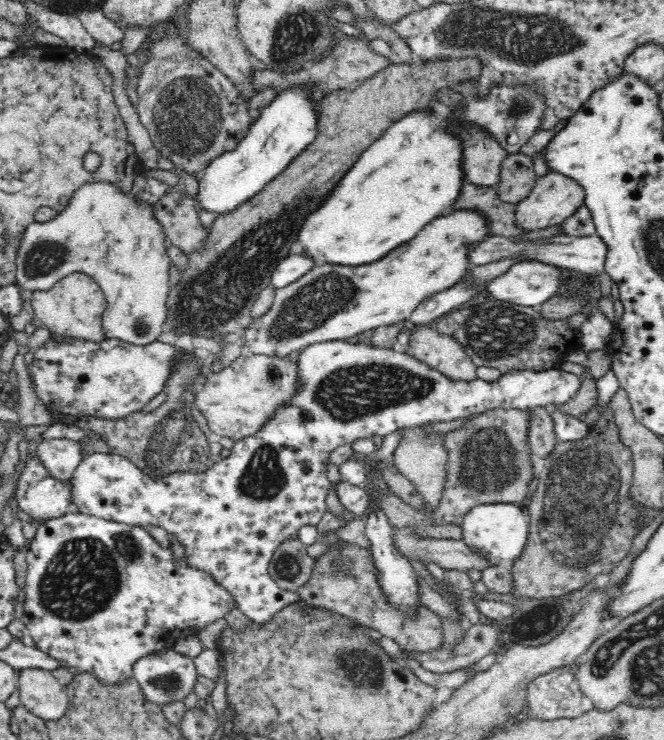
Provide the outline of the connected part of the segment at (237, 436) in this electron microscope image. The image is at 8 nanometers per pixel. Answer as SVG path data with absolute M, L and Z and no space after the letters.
M245 351L227 368L208 373L206 384L197 395L197 408L212 432L238 442L260 433L278 409L293 402L302 386L300 362L290 360L288 355L268 356Z

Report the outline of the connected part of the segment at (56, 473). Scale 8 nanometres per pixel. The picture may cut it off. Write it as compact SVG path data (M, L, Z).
M64 438L44 440L36 446L34 454L47 470L48 476L62 484L71 482L75 468L84 458L81 442Z

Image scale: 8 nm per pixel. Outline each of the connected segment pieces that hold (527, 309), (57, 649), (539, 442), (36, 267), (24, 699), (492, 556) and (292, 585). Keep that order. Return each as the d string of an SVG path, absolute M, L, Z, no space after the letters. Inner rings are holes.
M489 298L482 305L478 304L461 310L450 310L450 312L440 316L433 325L442 333L450 333L456 337L478 367L495 368L502 375L512 371L542 372L557 369L560 368L564 358L570 352L583 350L581 328L572 328L567 319L544 317L540 311L540 305L526 306Z
M81 513L65 514L58 518L41 522L26 551L28 568L24 588L24 614L22 621L36 643L36 648L46 652L53 658L66 661L66 668L73 672L94 672L102 681L107 683L117 683L126 677L132 676L131 666L138 658L146 656L146 654L152 654L152 652L160 652L164 648L172 648L178 638L186 637L192 629L200 632L208 623L224 617L227 610L236 607L236 602L231 594L227 593L221 586L216 585L209 574L191 569L185 564L185 560L175 560L170 547L160 548L147 529L139 526L123 525L119 522Z
M542 406L525 410L527 415L530 454L536 458L545 457L558 442L550 414Z
M112 181L83 182L52 220L31 222L22 231L15 254L15 280L24 289L34 292L52 288L69 274L87 274L100 285L107 300L106 310L102 314L106 338L120 338L136 345L147 345L162 334L164 322L168 318L166 302L172 288L168 277L171 264L168 244L166 231L154 214L152 203L138 198L130 190L122 190Z
M42 668L22 669L18 677L21 703L42 720L58 720L69 708L65 687L51 671Z
M491 503L474 506L460 522L462 527L462 539L472 547L478 549L490 559L490 565L511 565L524 548L529 533L529 516L525 514L523 505L514 503Z
M284 537L273 550L268 563L268 572L271 579L286 592L296 592L299 586L306 584L314 568L314 559L306 551L306 546L298 538Z

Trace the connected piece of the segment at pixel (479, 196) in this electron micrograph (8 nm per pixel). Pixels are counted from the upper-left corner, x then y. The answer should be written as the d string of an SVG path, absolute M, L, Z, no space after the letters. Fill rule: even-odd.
M466 180L462 192L451 209L459 207L480 209L486 213L492 225L492 234L506 238L526 236L526 229L517 223L518 203L502 201L497 187L480 187Z

